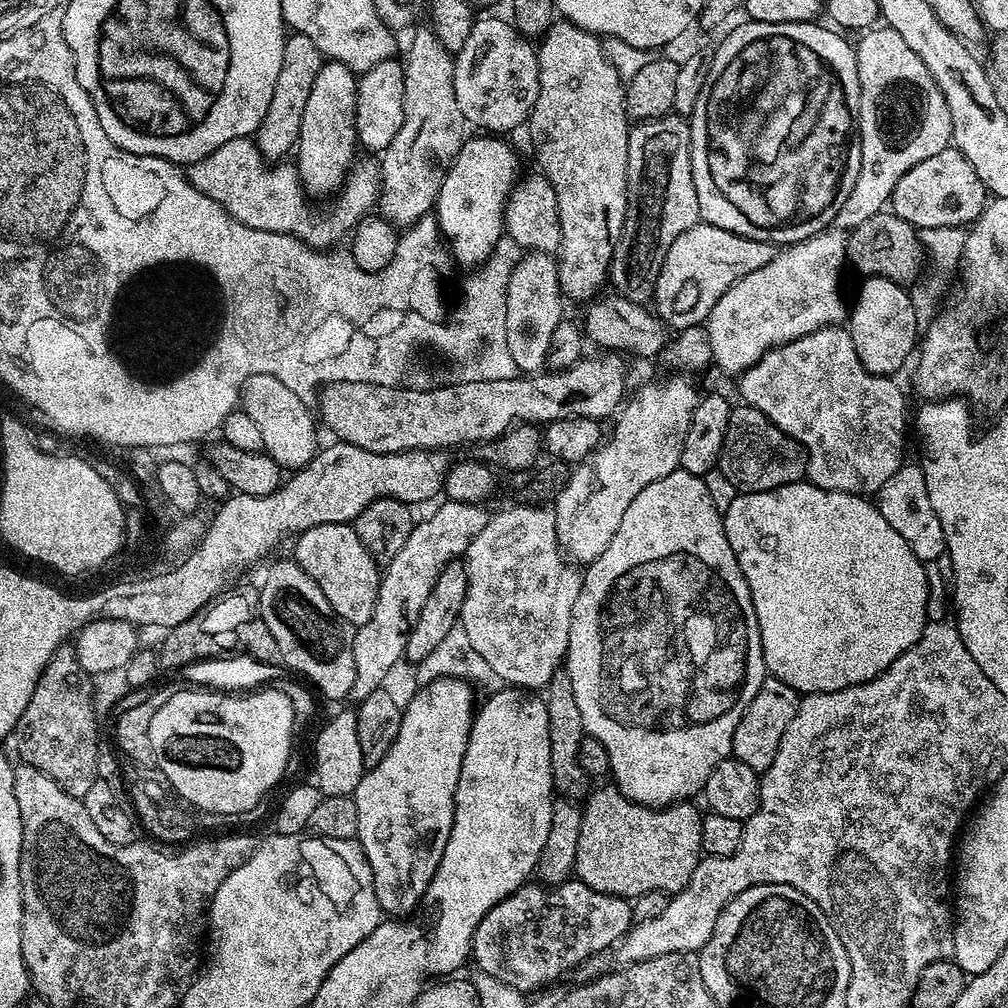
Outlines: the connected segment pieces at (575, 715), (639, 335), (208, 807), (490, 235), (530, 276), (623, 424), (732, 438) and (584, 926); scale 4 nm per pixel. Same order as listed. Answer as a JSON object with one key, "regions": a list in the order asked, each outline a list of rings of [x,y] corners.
{"regions":[[[[557,670],[542,690],[550,730],[550,774],[552,787],[565,800],[583,801],[590,791],[590,777],[578,762],[578,746],[586,735],[578,702],[574,702],[574,682],[567,670]]],[[[600,296],[585,305],[582,330],[585,337],[604,350],[632,352],[640,358],[656,358],[661,355],[670,340],[670,330],[665,322],[644,304],[635,303],[625,296]]],[[[217,690],[188,691],[192,692],[173,691],[172,697],[160,707],[158,714],[154,714],[154,719],[150,722],[150,746],[154,750],[155,767],[159,768],[162,774],[166,774],[166,778],[172,783],[174,790],[178,790],[178,794],[182,794],[182,798],[186,798],[201,812],[238,814],[240,816],[243,812],[249,812],[251,808],[261,807],[260,799],[283,778],[284,771],[288,768],[288,755],[292,752],[292,723],[298,720],[298,714],[290,706],[290,698],[286,698],[286,694],[282,694],[279,690],[272,690],[272,692],[252,690],[247,694],[225,694],[223,691]]],[[[472,134],[465,139],[436,195],[434,215],[451,259],[464,268],[483,265],[488,251],[504,232],[504,201],[518,179],[516,152],[496,134]]],[[[528,252],[508,272],[508,281],[503,281],[502,295],[505,298],[504,312],[504,341],[506,348],[517,371],[524,374],[539,373],[547,363],[546,350],[549,349],[551,331],[560,320],[564,318],[562,302],[564,303],[560,290],[560,283],[556,274],[556,264],[553,257],[546,252]]],[[[668,375],[672,376],[642,385],[623,401],[615,417],[612,437],[597,444],[588,457],[572,468],[562,494],[554,501],[556,537],[569,561],[580,566],[593,564],[618,532],[626,506],[650,482],[680,468],[682,442],[686,442],[690,414],[694,414],[701,393],[696,392],[687,375]]],[[[740,402],[730,414],[718,467],[737,493],[774,490],[778,486],[795,484],[805,475],[806,453],[800,443],[790,439],[782,430],[778,430],[778,426],[774,426],[774,422],[766,419],[762,410],[754,410]]],[[[575,878],[549,888],[539,882],[529,882],[498,902],[498,906],[494,906],[494,910],[490,910],[490,914],[478,922],[478,930],[474,930],[472,939],[471,959],[474,964],[476,960],[475,967],[479,971],[498,978],[498,982],[506,982],[506,986],[514,986],[522,993],[532,994],[535,988],[554,983],[559,976],[566,975],[583,960],[606,951],[608,947],[611,949],[619,945],[633,924],[632,905],[623,896],[602,894]]]]}

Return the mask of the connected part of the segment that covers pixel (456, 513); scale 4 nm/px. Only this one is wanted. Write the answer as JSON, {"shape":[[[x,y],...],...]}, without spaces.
{"shape":[[[449,499],[443,503],[437,503],[437,508],[421,524],[420,521],[413,523],[410,538],[406,538],[402,550],[383,569],[374,614],[370,614],[370,622],[356,629],[354,686],[348,695],[349,701],[359,702],[381,691],[387,670],[405,657],[408,635],[418,622],[418,614],[422,614],[426,598],[430,598],[430,590],[434,590],[434,582],[438,582],[438,574],[447,564],[459,561],[467,553],[470,542],[482,534],[482,526],[486,526],[490,512],[484,504]]]}

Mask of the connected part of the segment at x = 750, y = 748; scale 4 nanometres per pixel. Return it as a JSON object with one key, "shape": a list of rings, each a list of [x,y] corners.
{"shape":[[[765,675],[762,686],[758,686],[758,694],[750,698],[750,706],[738,718],[738,726],[734,726],[734,738],[732,739],[732,756],[738,762],[750,766],[757,774],[763,774],[770,762],[774,762],[774,754],[778,754],[778,746],[782,743],[782,734],[786,734],[786,726],[794,719],[802,696],[794,691],[786,682],[778,678]]]}

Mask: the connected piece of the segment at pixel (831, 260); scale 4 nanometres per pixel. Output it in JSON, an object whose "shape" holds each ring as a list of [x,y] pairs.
{"shape":[[[825,230],[817,236],[781,247],[776,256],[766,262],[766,266],[736,280],[734,286],[730,286],[730,290],[726,290],[722,298],[718,298],[706,321],[712,351],[711,363],[715,366],[717,364],[726,375],[736,378],[741,372],[754,366],[754,362],[762,359],[770,349],[802,338],[819,328],[839,325],[846,316],[846,300],[844,304],[840,297],[840,267],[845,267],[847,254],[847,235],[840,230]]]}

